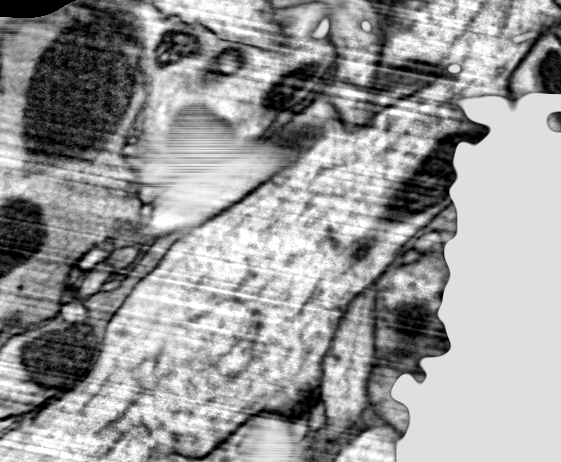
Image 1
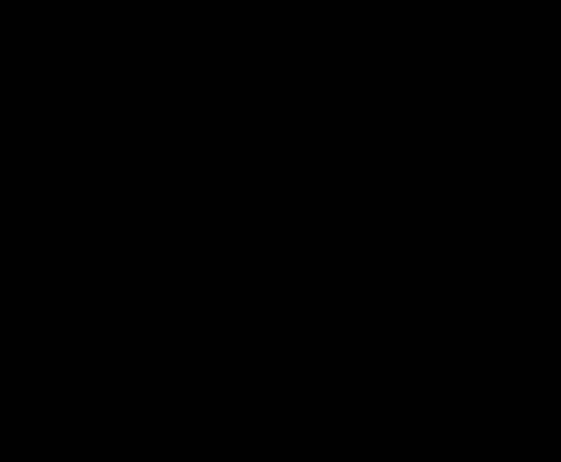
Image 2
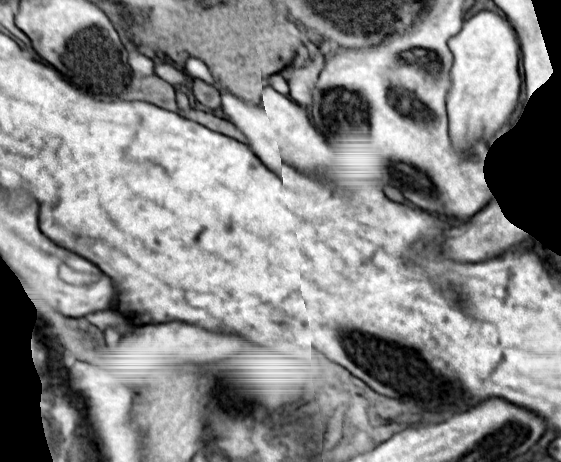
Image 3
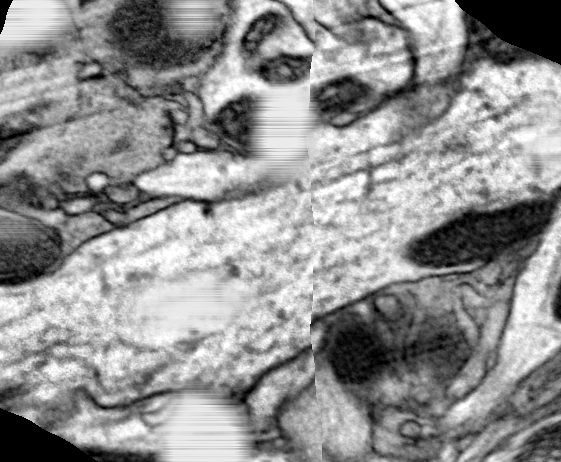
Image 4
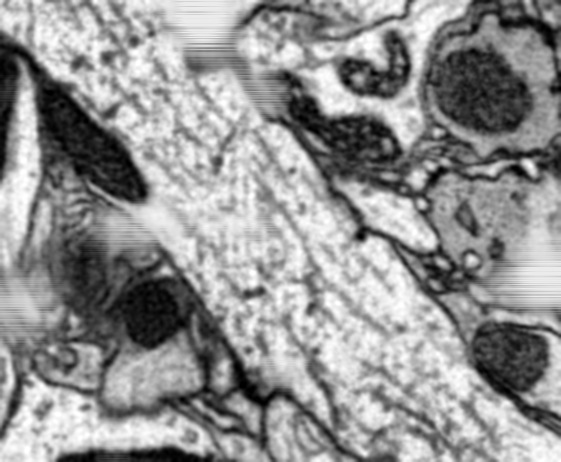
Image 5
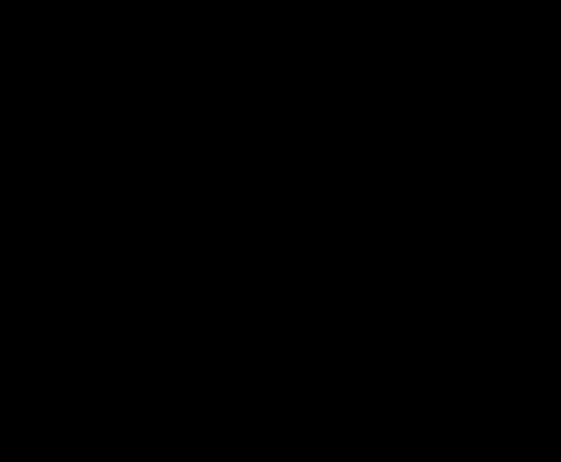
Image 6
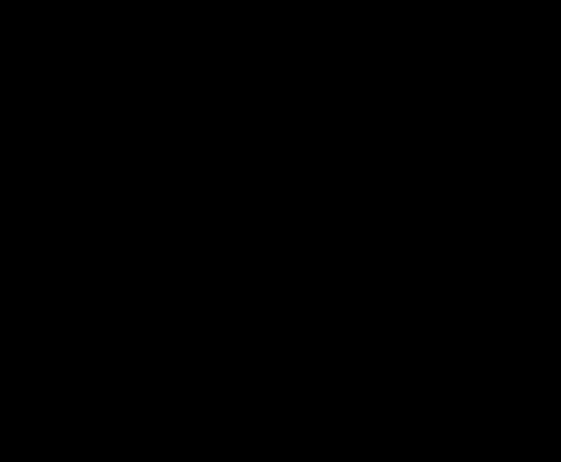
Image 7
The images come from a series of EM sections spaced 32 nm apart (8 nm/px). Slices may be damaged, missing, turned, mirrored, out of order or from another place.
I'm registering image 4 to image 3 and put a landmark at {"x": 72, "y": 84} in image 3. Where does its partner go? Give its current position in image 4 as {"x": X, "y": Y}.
{"x": 22, "y": 281}

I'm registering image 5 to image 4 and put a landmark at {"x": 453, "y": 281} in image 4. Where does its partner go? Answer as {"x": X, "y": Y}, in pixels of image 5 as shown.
{"x": 98, "y": 206}

